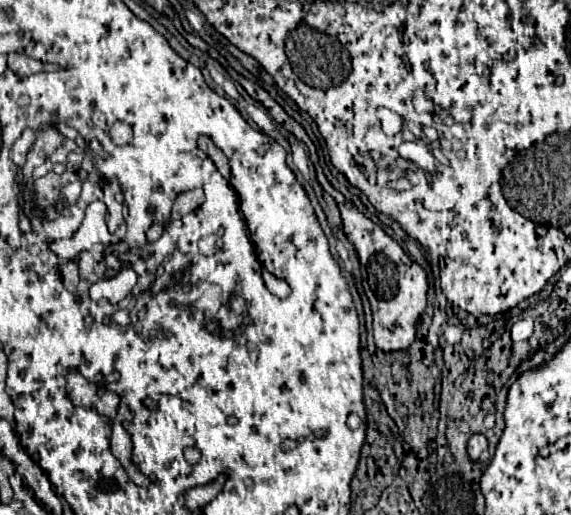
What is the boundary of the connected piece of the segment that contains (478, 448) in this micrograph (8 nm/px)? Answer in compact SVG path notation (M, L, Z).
M473 434L473 436L469 438L469 444L467 444L467 454L469 454L469 458L471 458L473 462L477 462L483 450L487 450L487 438L485 438L483 434Z

